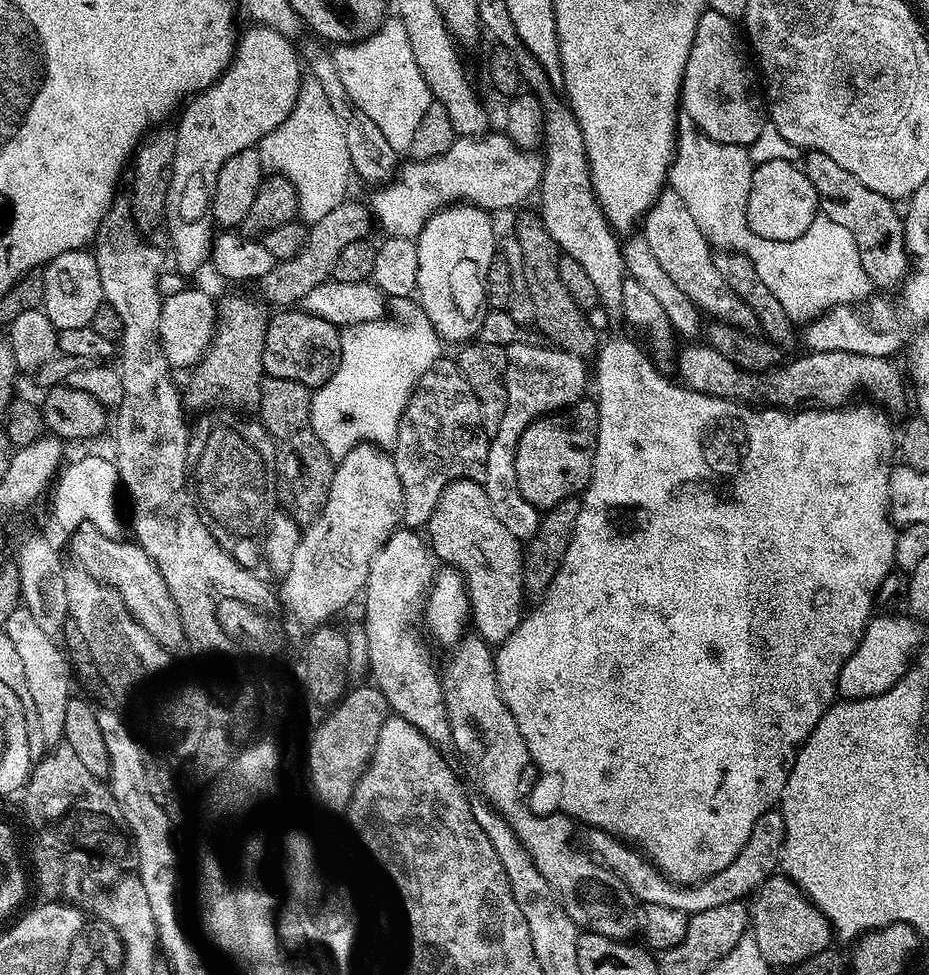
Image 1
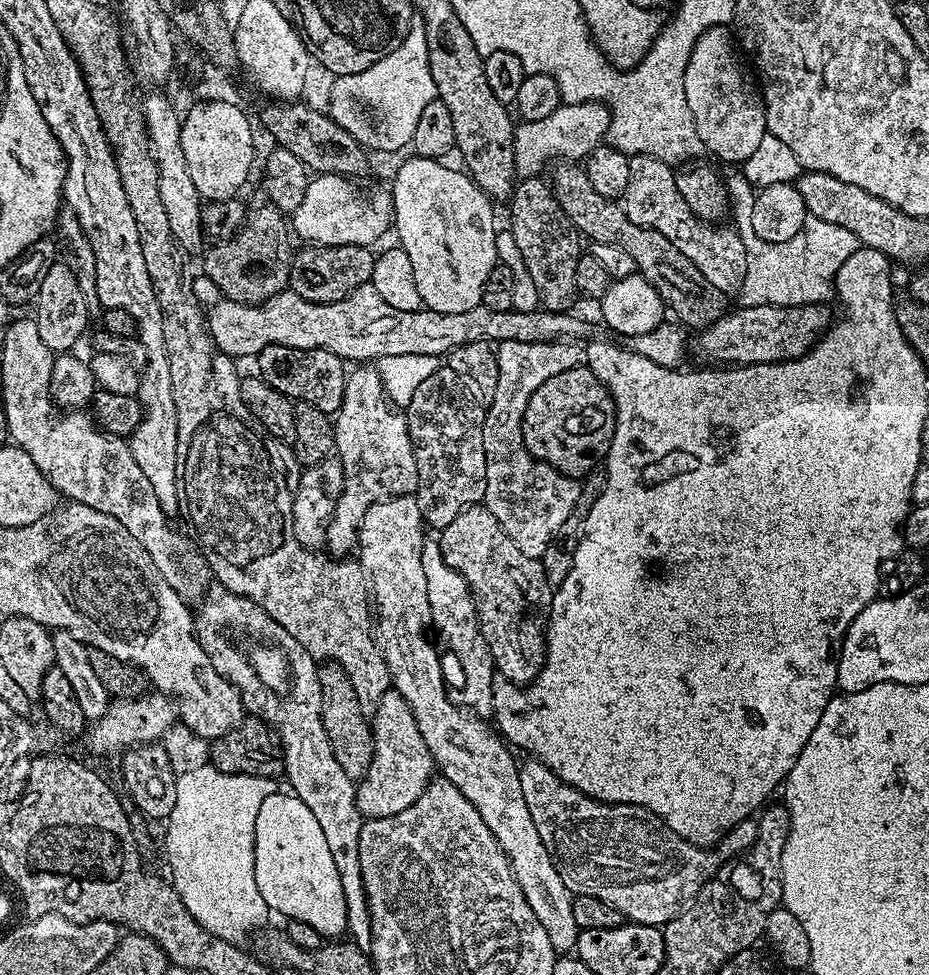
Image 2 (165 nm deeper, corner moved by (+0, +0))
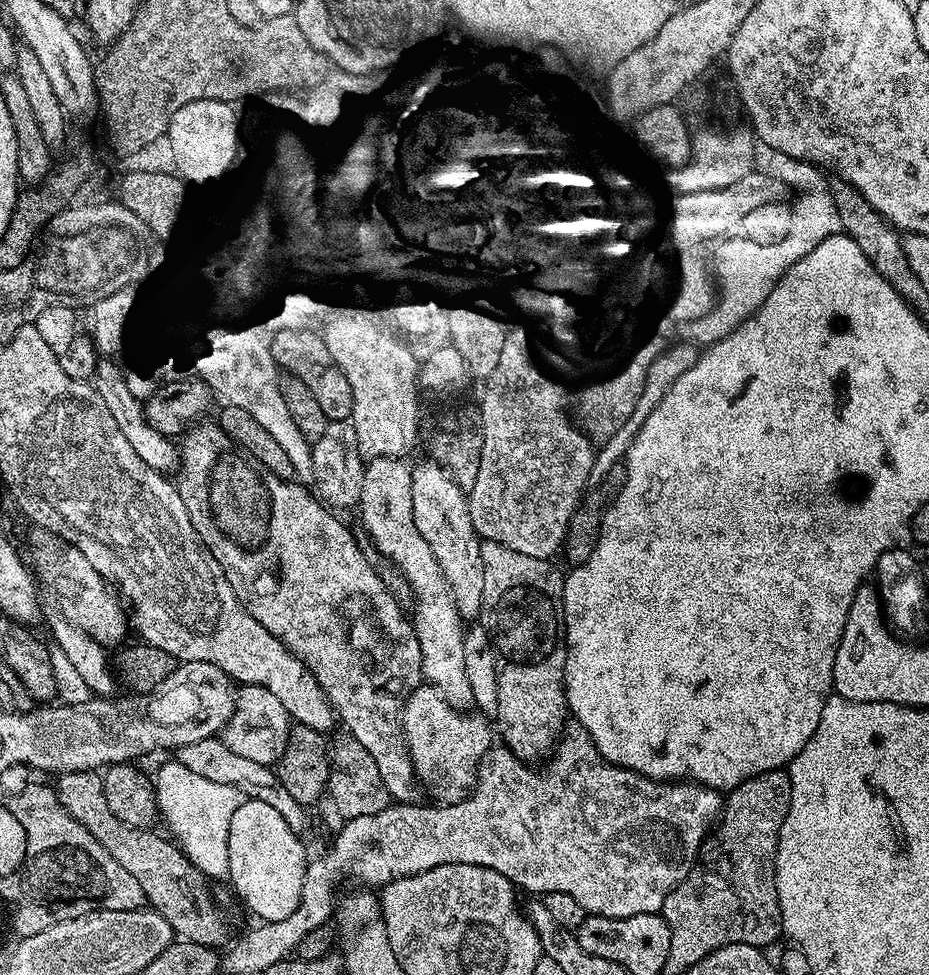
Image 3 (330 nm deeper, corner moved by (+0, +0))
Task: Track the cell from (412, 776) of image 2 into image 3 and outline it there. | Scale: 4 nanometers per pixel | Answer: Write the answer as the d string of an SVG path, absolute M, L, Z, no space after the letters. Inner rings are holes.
M427 682L421 683L419 688L412 691L400 712L400 728L404 732L404 741L412 759L412 769L416 771L416 779L422 785L423 791L425 788L436 799L433 801L457 804L460 800L465 799L477 783L478 769L484 763L484 756L494 746L493 725L483 715L468 715L472 714L459 708L451 708L446 702L446 698L442 698L438 689Z

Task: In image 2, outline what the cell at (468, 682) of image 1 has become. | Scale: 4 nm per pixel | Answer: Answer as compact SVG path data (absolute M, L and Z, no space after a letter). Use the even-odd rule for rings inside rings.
M425 543L422 550L422 570L426 577L426 598L430 598L431 627L435 635L440 635L445 646L452 651L452 656L460 667L460 676L464 679L463 707L481 718L491 717L492 679L497 674L496 663L492 661L490 646L482 634L480 624L472 616L470 586L466 578L462 578L458 570L451 568L446 558L442 558L439 543Z

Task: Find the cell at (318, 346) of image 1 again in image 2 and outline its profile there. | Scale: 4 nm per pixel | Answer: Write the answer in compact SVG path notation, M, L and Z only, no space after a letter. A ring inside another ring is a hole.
M267 344L254 357L260 379L266 381L274 390L286 394L294 402L318 406L318 410L329 414L339 412L344 401L344 382L346 364L339 356L330 354L325 348L295 348L281 344Z

